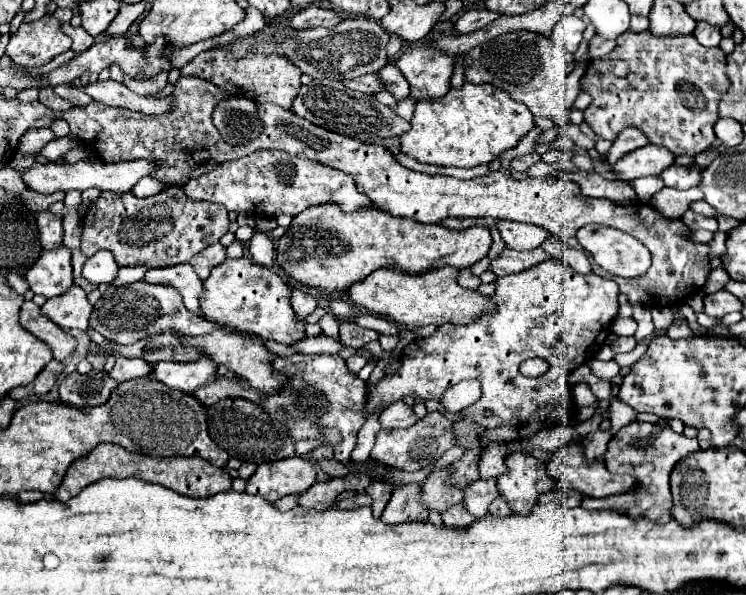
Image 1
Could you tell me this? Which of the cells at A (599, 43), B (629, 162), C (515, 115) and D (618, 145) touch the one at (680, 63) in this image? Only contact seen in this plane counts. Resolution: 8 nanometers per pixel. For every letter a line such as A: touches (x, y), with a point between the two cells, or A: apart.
A: touches (606, 53)
B: touches (663, 147)
C: apart
D: touches (637, 129)

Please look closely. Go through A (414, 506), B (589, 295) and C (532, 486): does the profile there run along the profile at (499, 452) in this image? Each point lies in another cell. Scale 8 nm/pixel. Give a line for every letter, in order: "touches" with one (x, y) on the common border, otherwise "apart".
A: apart
B: touches (480, 453)
C: touches (505, 466)

